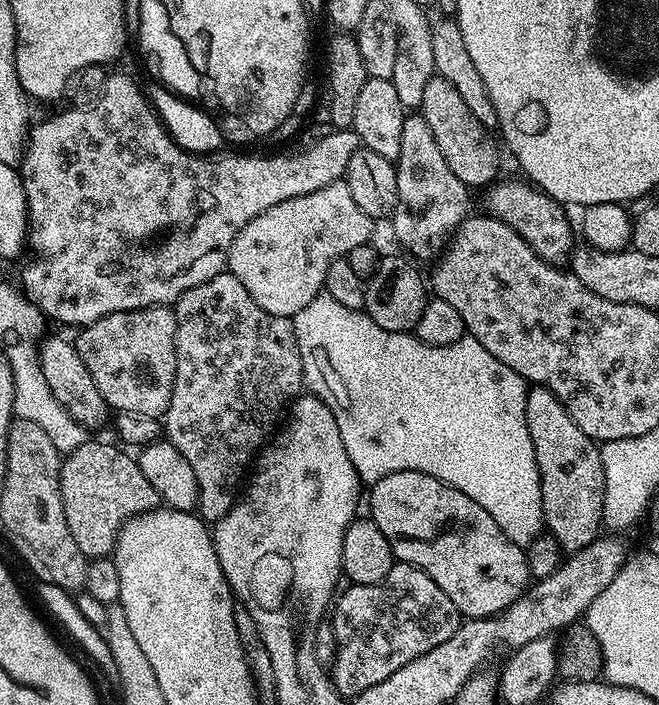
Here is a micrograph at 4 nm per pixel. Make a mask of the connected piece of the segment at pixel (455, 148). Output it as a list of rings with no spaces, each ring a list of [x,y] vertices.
[[[439,74],[426,82],[418,112],[426,118],[426,126],[430,126],[430,134],[434,134],[434,142],[438,142],[442,158],[446,158],[446,166],[454,170],[454,178],[458,178],[470,190],[476,190],[491,185],[499,177],[496,175],[500,172],[500,152],[492,141],[493,133],[484,128],[474,114],[470,114],[470,106],[462,102],[458,90],[454,90],[450,82],[443,80]]]

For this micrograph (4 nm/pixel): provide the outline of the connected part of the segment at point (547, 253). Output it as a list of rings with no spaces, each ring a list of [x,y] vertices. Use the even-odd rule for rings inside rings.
[[[508,180],[505,184],[500,183],[493,183],[487,189],[487,192],[489,191],[487,211],[497,220],[506,222],[506,226],[514,229],[531,246],[534,254],[538,254],[538,258],[542,258],[547,264],[567,265],[574,251],[572,224],[564,213],[567,211],[551,196],[531,183],[519,184],[516,180]]]

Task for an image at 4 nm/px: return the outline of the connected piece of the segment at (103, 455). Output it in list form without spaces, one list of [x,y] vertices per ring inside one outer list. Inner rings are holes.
[[[85,442],[78,450],[67,453],[60,466],[60,493],[66,526],[70,526],[70,538],[78,542],[78,550],[88,560],[111,557],[126,521],[152,511],[161,503],[154,486],[146,482],[139,459],[131,451],[113,444]]]

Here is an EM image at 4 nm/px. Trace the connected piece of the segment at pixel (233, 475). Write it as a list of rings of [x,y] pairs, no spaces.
[[[227,270],[183,292],[175,301],[174,311],[176,377],[162,424],[167,439],[184,455],[186,462],[194,466],[200,487],[200,519],[215,522],[232,509],[237,495],[236,483],[244,467],[255,461],[266,441],[277,431],[282,413],[301,395],[304,384],[302,358],[298,354],[291,319],[262,310],[262,306],[250,298],[246,286],[242,286],[242,282]]]

